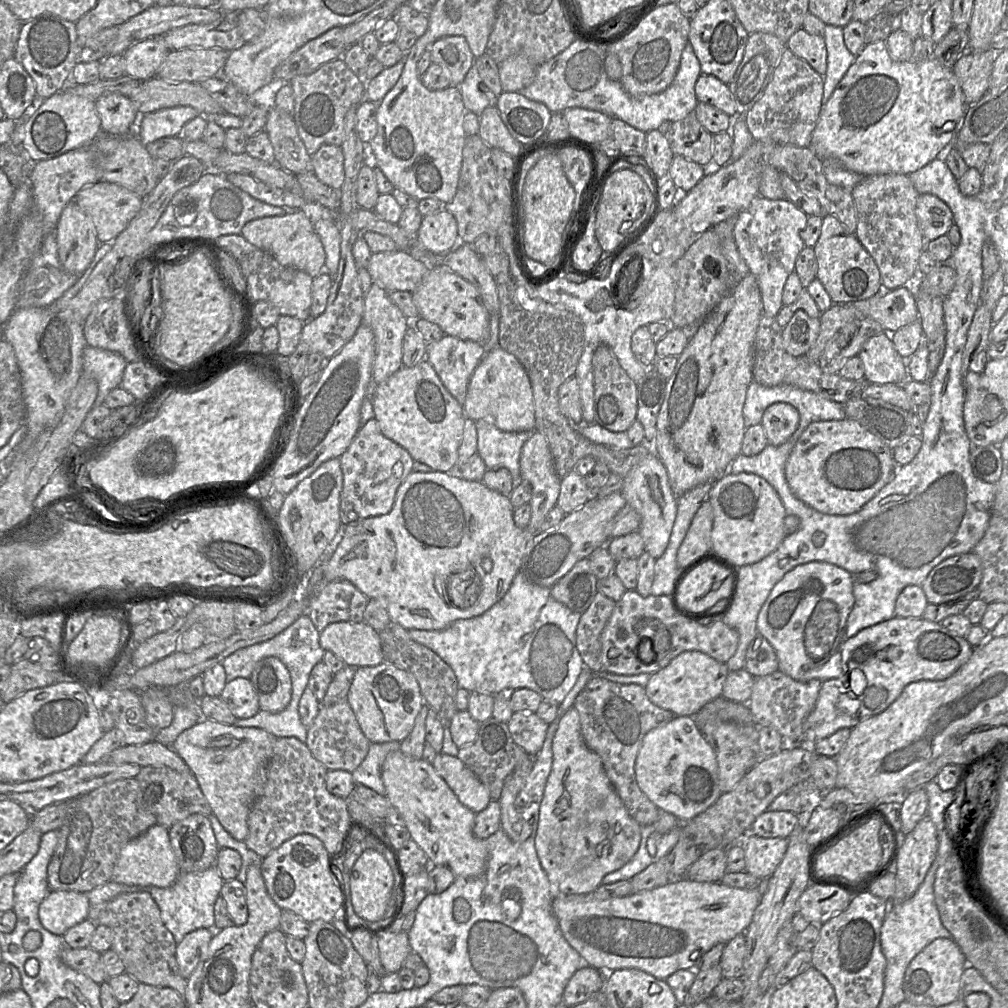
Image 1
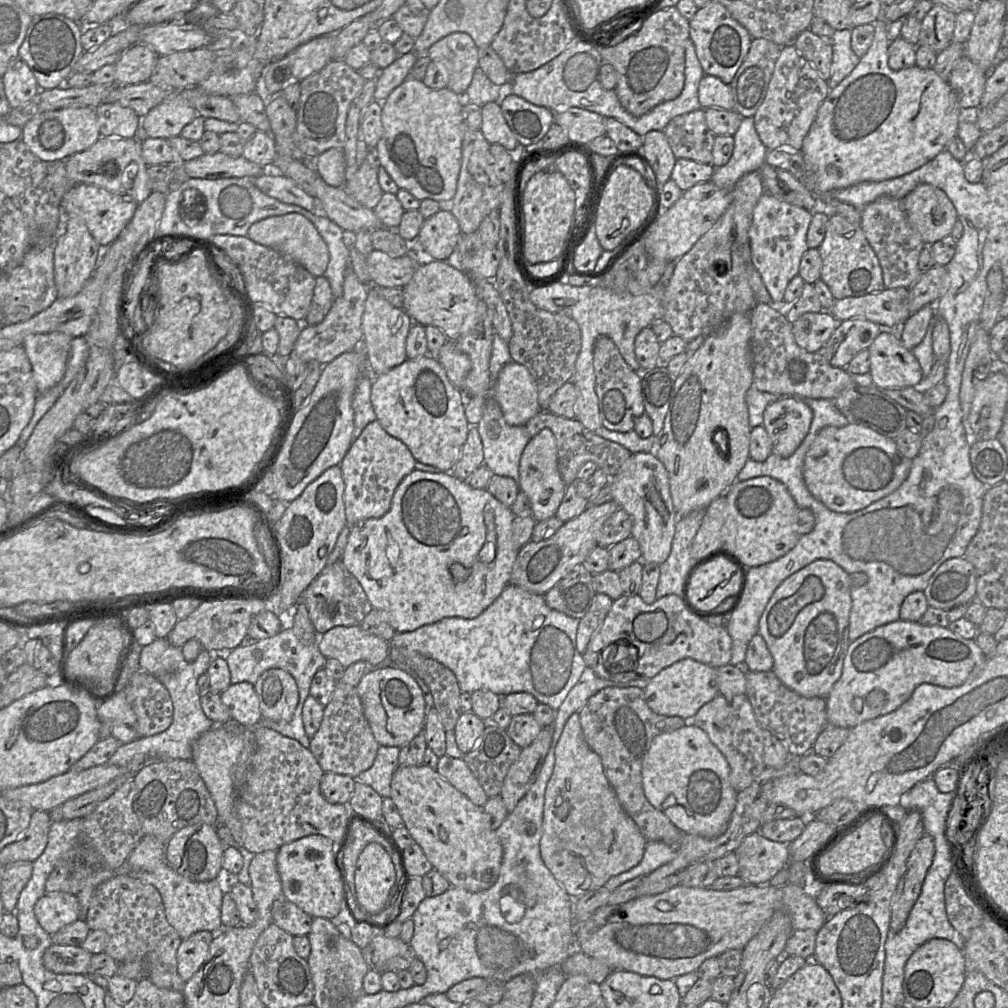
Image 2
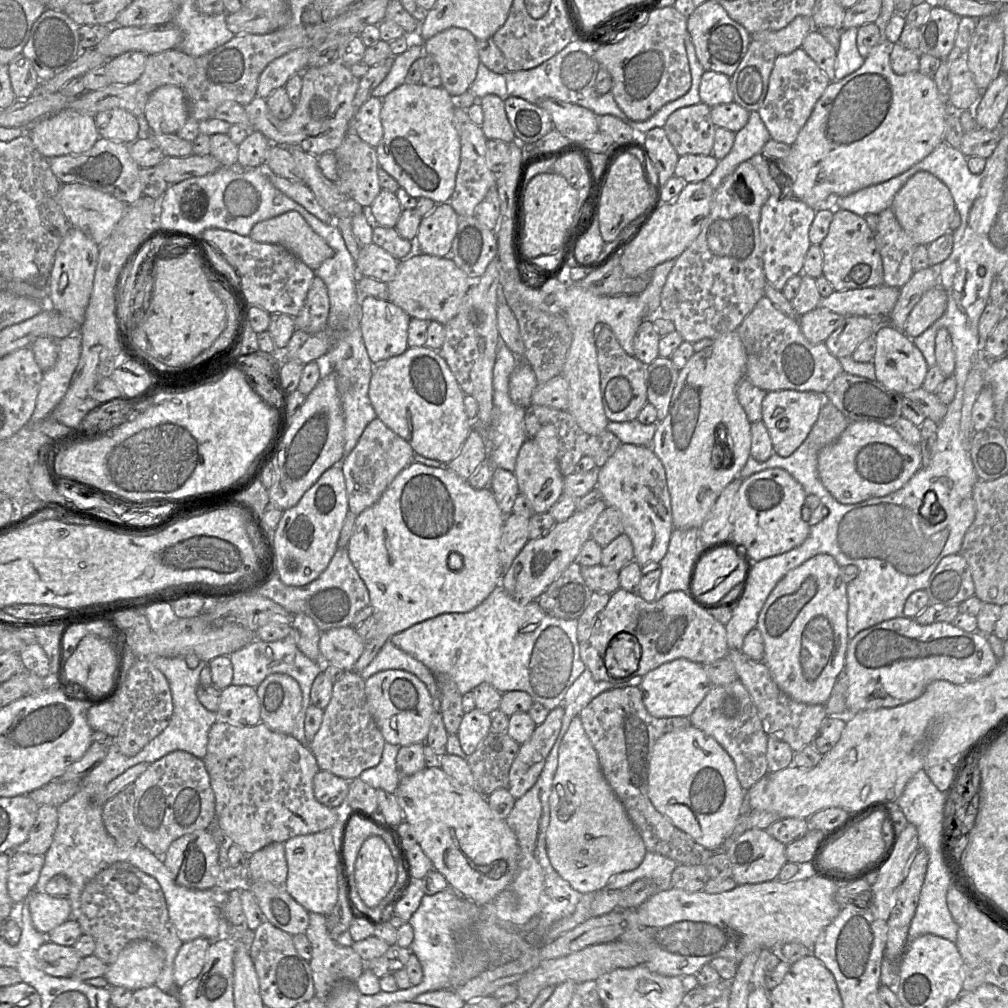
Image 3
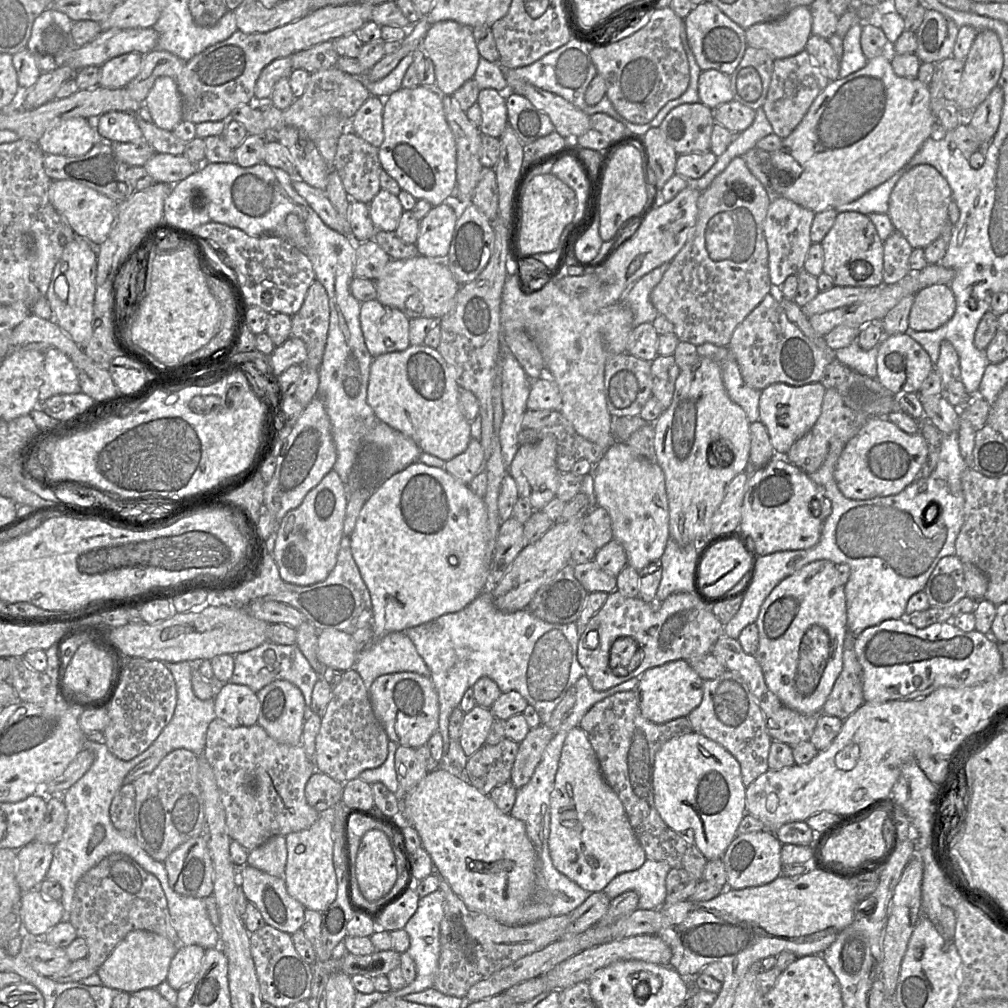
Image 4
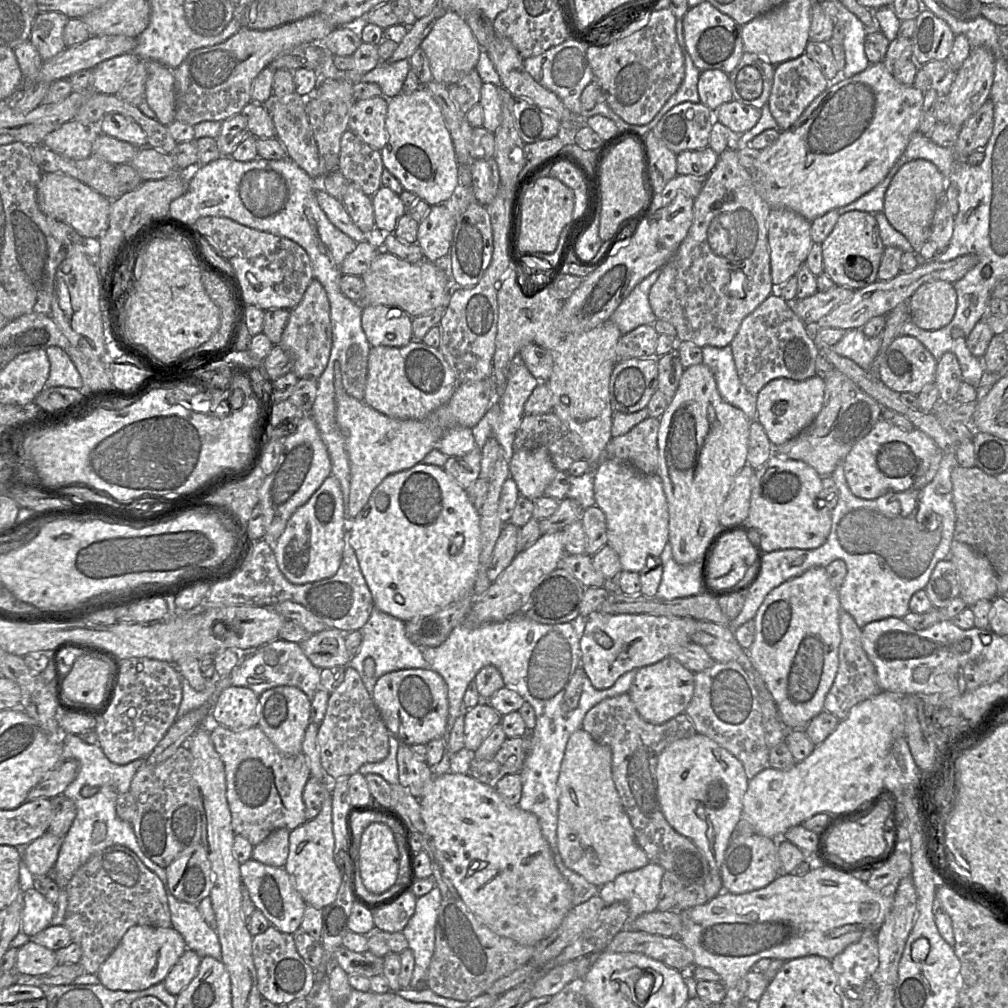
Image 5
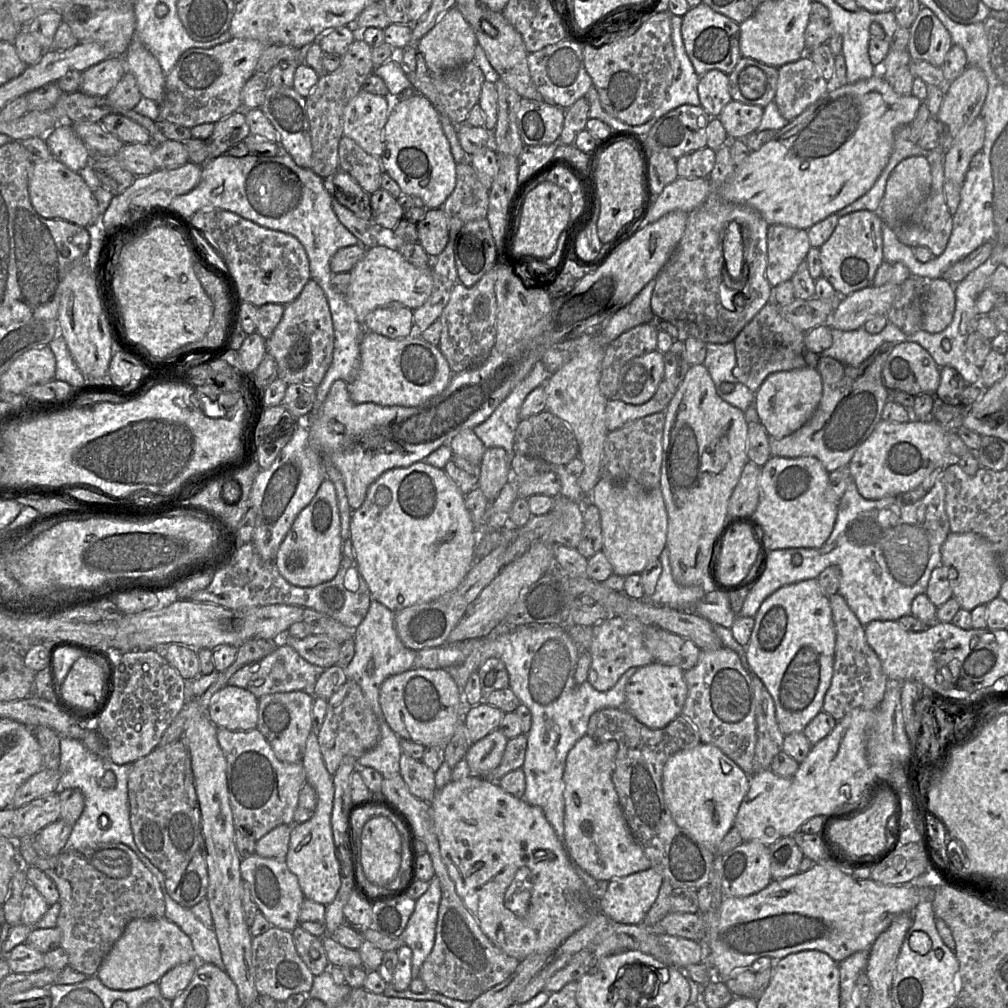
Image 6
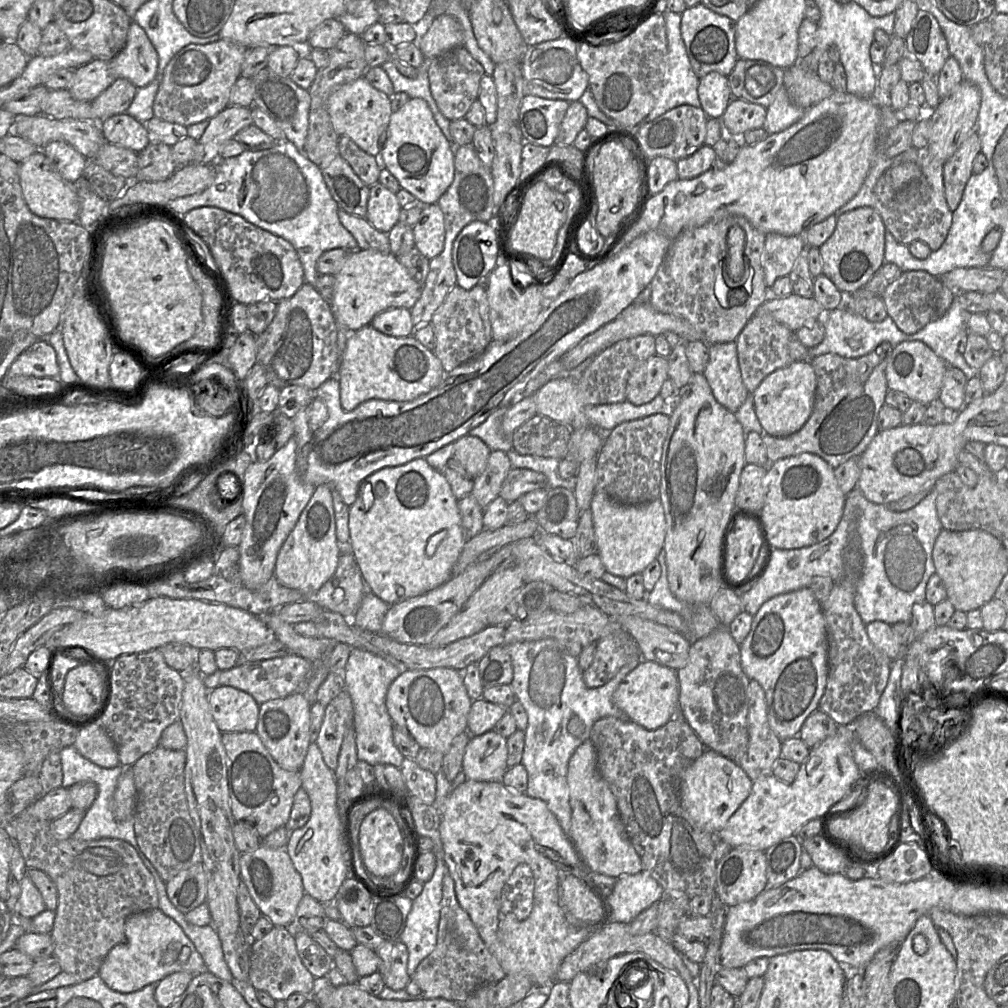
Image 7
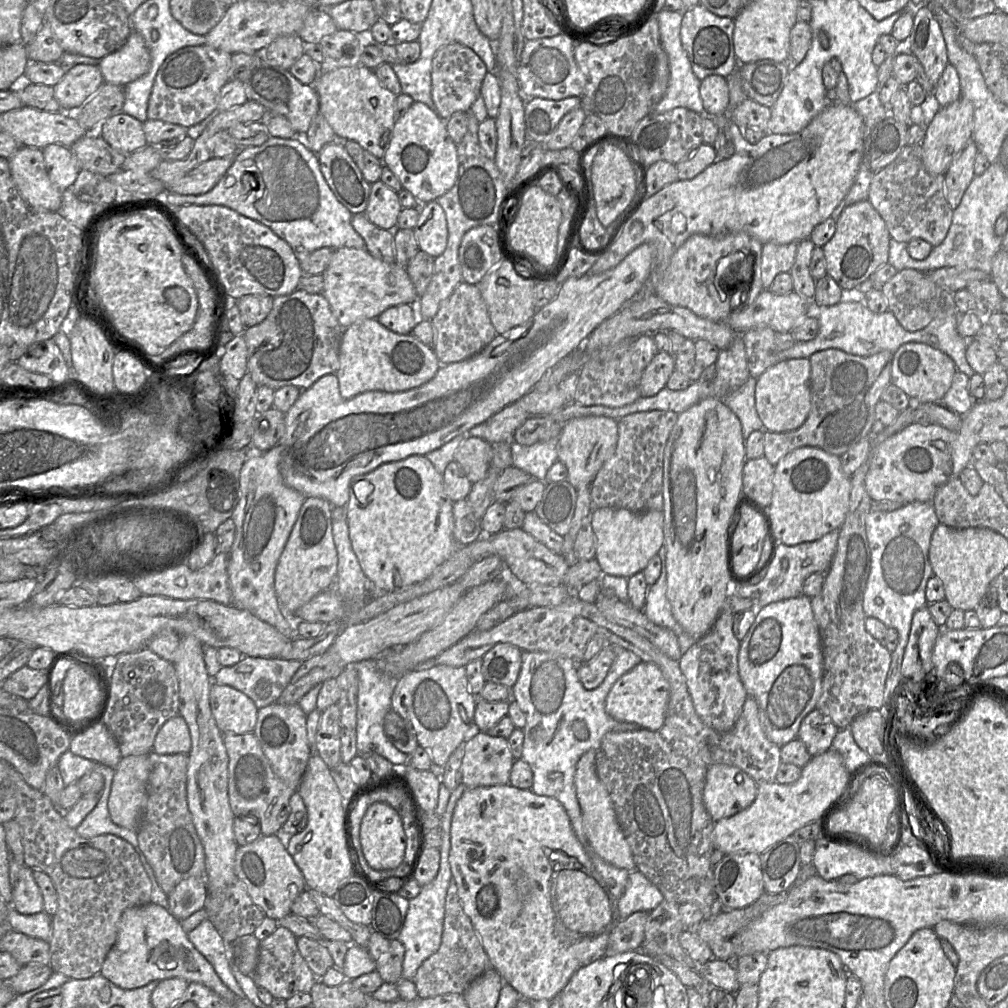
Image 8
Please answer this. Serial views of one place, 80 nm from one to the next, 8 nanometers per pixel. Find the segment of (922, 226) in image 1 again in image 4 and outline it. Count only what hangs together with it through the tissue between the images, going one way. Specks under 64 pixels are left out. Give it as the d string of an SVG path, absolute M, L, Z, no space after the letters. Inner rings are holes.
M920 164L903 174L894 186L887 214L895 231L901 233L913 249L924 249L941 236L949 223L951 201L953 194L946 179L933 166Z

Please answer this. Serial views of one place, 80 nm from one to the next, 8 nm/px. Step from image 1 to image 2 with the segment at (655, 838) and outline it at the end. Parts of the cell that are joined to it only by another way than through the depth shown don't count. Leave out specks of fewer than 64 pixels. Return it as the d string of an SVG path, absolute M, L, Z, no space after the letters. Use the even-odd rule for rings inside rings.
M647 841L641 861L630 870L611 877L604 886L613 891L629 880L649 875L660 866L672 861L675 851L676 849L663 842Z

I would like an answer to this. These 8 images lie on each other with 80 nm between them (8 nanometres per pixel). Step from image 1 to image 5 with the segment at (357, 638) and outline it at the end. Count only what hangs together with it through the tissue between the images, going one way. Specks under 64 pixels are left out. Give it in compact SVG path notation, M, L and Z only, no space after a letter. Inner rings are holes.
M325 629L308 635L300 644L317 668L346 667L352 657L346 649L345 635L338 629Z

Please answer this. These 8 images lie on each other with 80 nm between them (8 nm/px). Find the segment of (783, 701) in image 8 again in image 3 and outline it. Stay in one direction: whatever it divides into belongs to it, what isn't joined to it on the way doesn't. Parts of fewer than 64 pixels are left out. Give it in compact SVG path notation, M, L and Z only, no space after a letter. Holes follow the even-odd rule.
M819 554L788 572L767 598L758 617L757 628L764 641L763 662L779 688L798 702L825 705L833 687L845 668L849 610L847 583L842 578L842 567L827 554Z

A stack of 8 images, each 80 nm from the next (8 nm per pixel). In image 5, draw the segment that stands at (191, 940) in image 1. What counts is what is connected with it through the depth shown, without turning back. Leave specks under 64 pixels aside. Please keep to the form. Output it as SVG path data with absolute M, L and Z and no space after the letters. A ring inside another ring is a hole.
M186 949L162 981L166 990L177 996L197 975L200 962L201 957L195 951Z

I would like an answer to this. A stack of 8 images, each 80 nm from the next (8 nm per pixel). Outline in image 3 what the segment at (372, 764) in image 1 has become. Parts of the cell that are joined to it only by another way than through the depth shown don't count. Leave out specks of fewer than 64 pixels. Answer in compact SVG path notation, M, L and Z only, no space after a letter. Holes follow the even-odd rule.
M386 742L379 764L363 771L359 779L374 789L382 789L390 794L395 794L400 782L396 767L400 747L402 746Z

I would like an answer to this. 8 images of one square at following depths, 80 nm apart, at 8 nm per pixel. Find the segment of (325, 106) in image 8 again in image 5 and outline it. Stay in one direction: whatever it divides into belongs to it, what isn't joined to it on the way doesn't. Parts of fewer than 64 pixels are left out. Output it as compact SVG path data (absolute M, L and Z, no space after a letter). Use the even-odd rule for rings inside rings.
M382 95L355 101L349 112L348 129L374 149L381 150L387 143L386 115L388 99Z

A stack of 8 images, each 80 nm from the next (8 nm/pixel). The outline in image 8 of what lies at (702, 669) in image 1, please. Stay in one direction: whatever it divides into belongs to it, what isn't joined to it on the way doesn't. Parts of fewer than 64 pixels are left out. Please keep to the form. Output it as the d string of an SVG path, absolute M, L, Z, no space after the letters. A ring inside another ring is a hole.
M641 661L620 677L606 697L605 711L620 722L634 723L642 729L657 731L665 723L670 698L670 686L660 668L652 663Z

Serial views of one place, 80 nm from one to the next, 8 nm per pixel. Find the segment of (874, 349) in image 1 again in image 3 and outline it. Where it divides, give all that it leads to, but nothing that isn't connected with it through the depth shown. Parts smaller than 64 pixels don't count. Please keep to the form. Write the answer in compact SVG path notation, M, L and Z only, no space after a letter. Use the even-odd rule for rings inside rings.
M890 324L878 326L874 333L876 349L873 357L876 380L899 395L922 387L929 367L921 351L903 331Z

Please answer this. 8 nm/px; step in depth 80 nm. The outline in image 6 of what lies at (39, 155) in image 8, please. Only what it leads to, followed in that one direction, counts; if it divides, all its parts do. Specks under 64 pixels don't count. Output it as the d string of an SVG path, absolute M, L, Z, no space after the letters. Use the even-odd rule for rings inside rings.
M55 158L33 164L29 174L28 191L33 208L44 218L62 219L82 227L99 223L99 208L92 190L79 172L70 170Z

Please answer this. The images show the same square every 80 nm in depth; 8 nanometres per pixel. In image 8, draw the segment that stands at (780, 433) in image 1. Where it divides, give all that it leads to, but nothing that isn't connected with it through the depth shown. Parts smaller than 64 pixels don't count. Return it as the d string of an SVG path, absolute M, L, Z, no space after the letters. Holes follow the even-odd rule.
M808 358L789 359L771 366L757 379L755 406L766 431L791 432L804 424L811 409L810 373L811 365Z

